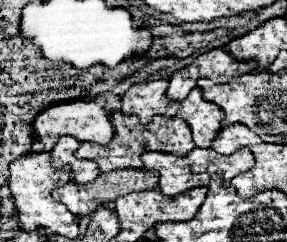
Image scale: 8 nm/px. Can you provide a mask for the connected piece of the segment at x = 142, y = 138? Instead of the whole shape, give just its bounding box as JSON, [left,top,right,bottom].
[76,111,194,171]

